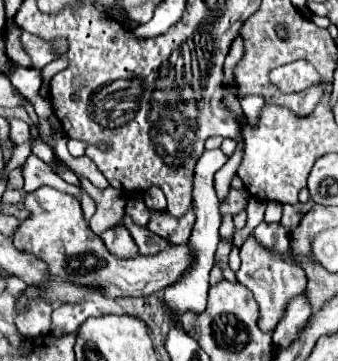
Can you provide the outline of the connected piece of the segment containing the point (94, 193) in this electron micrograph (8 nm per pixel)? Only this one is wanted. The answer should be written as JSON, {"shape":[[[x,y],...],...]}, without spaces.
{"shape":[[[82,178],[80,184],[82,184],[82,190],[88,192],[96,202],[96,214],[90,220],[90,228],[96,234],[100,234],[110,226],[120,226],[124,220],[124,206],[126,206],[124,194],[116,192],[116,188],[112,186],[100,190],[94,184],[90,184],[86,178]]]}

